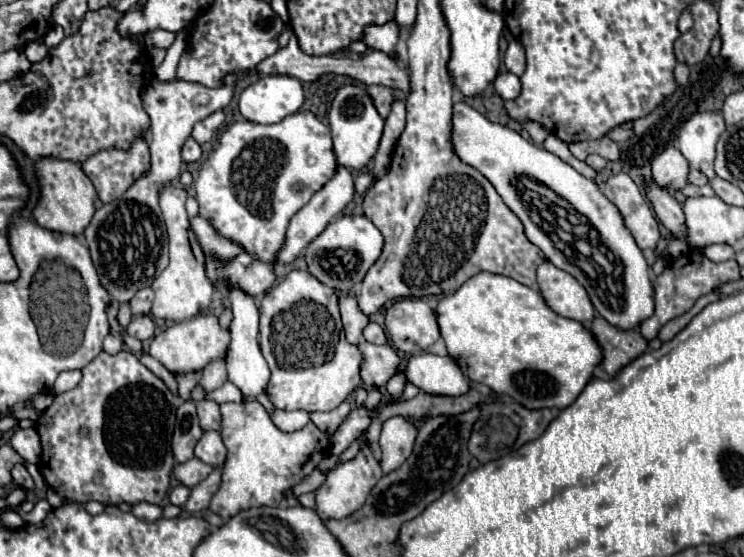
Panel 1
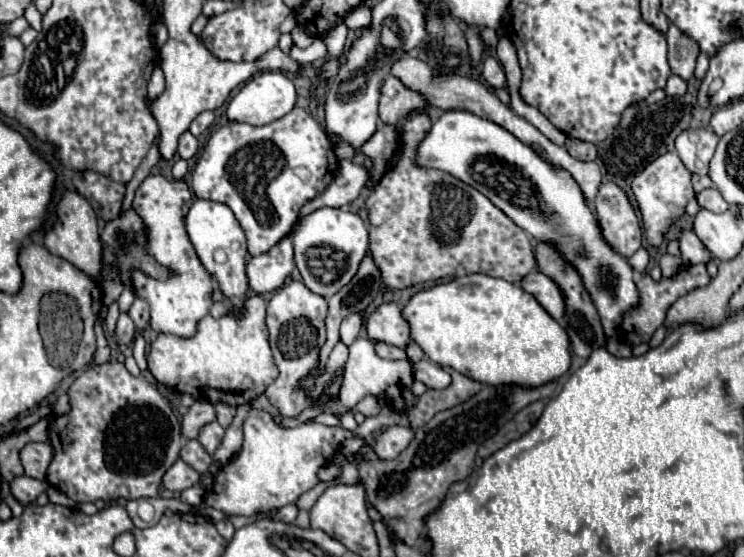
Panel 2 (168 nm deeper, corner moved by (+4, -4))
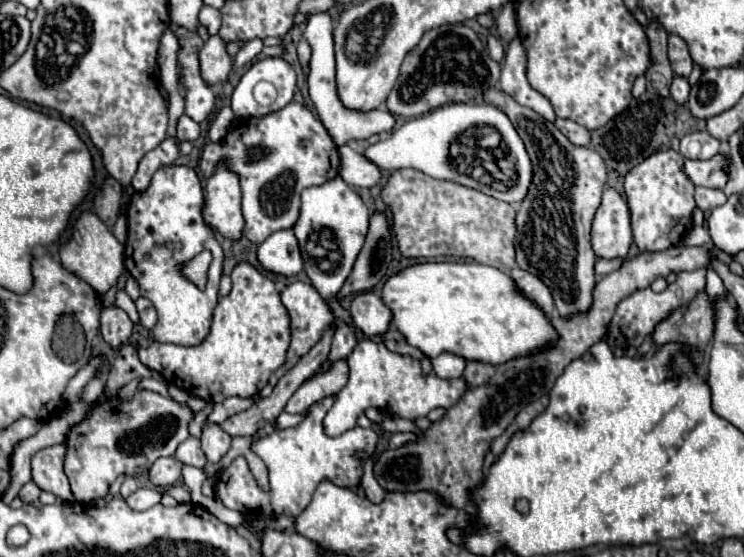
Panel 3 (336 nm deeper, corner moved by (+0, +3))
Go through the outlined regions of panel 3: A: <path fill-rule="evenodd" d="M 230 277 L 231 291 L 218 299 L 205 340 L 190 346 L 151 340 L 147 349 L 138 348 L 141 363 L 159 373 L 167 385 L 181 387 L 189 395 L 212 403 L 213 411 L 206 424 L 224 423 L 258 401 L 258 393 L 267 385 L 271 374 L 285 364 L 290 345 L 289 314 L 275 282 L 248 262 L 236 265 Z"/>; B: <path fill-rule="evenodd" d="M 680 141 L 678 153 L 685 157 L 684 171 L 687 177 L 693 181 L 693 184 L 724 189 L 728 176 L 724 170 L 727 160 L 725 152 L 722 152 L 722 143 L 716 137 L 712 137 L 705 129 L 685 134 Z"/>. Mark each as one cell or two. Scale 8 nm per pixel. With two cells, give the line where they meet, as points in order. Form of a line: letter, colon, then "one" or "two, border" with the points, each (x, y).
A: two, border (257, 396), (229, 396), (212, 404)
B: two, border (721, 152), (706, 160), (685, 158)

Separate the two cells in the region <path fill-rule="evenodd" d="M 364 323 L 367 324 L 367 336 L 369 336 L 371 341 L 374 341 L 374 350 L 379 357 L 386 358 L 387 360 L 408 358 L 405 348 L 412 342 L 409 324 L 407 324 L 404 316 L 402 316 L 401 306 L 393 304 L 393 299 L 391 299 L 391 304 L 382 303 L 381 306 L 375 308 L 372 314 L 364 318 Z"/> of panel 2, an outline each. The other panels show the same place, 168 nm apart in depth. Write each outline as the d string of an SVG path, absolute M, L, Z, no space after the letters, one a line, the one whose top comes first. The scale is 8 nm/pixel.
M391 299L391 304L382 303L381 306L375 308L372 314L364 318L364 323L367 324L367 336L369 336L371 341L385 342L385 344L392 344L392 346L398 346L398 348L403 349L412 342L409 333L409 324L407 324L404 316L402 316L401 306L393 304L393 299Z
M374 342L374 350L381 358L387 360L401 360L407 359L405 349L392 346L392 344L385 344L385 342Z

